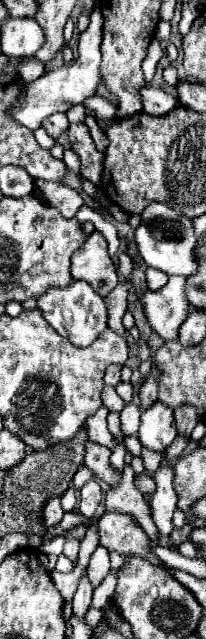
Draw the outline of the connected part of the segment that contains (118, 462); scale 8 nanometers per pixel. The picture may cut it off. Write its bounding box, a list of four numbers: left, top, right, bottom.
[110,446,126,472]

